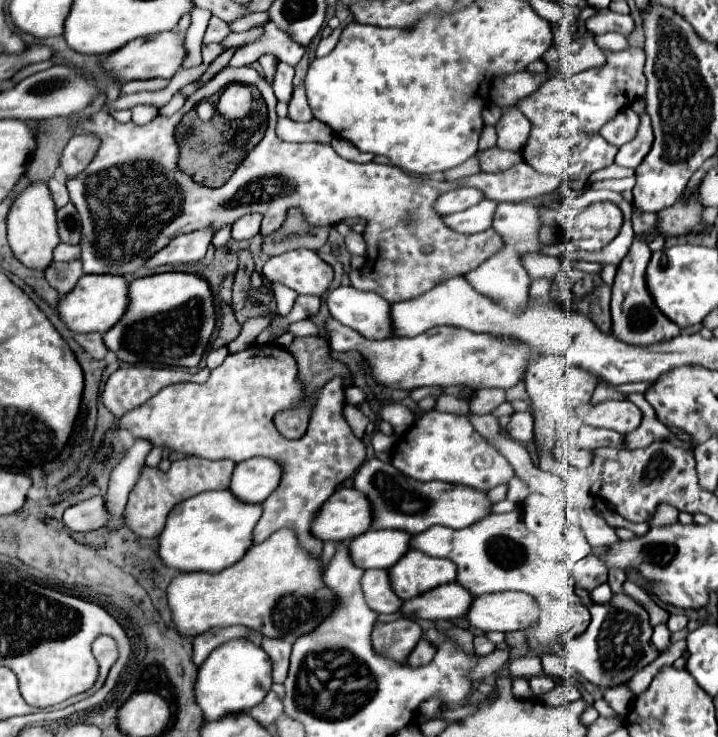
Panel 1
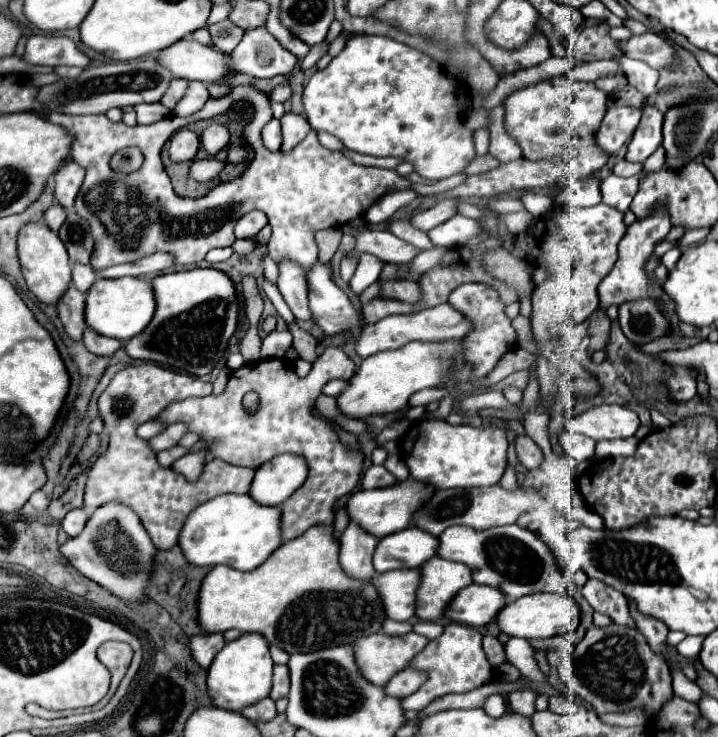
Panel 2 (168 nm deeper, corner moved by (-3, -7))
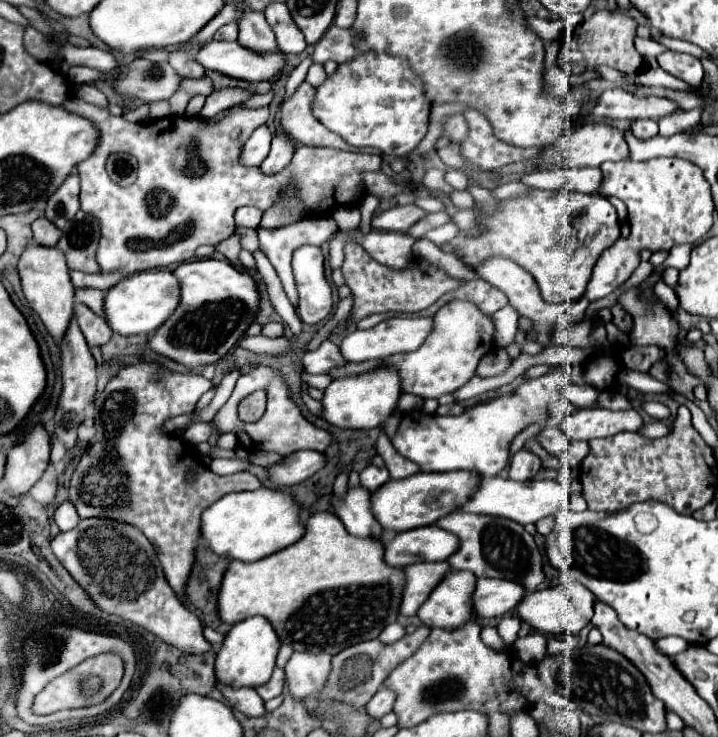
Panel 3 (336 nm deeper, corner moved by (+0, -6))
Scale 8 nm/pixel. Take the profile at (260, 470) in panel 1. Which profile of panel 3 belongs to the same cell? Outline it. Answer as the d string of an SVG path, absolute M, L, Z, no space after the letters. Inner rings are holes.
M297 451L293 455L287 455L281 463L273 465L269 469L271 481L277 483L279 487L295 485L317 473L327 465L325 453L319 451Z

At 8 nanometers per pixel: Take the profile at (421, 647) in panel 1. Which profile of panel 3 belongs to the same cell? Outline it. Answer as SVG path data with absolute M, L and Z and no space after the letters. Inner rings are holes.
M381 687L379 693L373 695L373 699L365 705L365 711L369 713L369 717L379 721L383 715L391 713L391 707L393 707L393 693L389 693L389 689Z

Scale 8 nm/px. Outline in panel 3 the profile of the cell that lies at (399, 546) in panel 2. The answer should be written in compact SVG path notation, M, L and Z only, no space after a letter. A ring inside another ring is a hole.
M417 527L397 533L385 543L385 561L393 567L413 565L417 561L447 561L459 547L459 537L437 527Z

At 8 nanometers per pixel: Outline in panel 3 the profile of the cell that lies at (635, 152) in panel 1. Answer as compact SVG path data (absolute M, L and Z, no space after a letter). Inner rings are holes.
M633 119L629 129L637 137L653 137L653 133L657 133L657 121L655 119Z

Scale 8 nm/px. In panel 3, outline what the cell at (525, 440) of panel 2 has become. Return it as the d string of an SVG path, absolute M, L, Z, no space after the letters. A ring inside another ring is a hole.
M521 449L511 457L509 479L513 479L513 481L529 481L529 479L533 479L537 475L539 469L541 469L539 457L533 455L527 449Z

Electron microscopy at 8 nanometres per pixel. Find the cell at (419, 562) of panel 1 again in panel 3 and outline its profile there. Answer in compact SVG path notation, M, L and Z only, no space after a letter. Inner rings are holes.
M451 571L417 611L427 627L459 629L473 617L473 591L477 579L469 571Z

